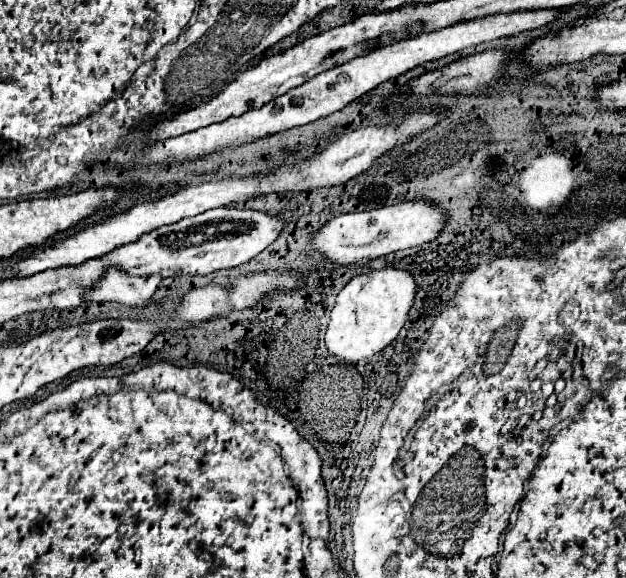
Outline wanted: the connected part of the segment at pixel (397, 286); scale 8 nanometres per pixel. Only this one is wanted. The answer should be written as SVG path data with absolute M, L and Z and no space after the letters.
M385 267L353 277L337 295L331 321L325 333L325 345L331 355L357 363L385 349L401 331L415 297L415 279L395 267Z

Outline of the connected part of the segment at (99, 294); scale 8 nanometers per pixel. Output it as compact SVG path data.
M109 269L105 277L99 281L99 285L85 295L85 299L91 301L117 301L121 305L129 307L153 307L153 295L159 285L159 277L135 277L127 275L119 269Z

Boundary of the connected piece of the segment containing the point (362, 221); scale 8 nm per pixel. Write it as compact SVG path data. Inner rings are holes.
M405 201L399 205L381 207L365 213L337 215L311 235L309 247L315 255L323 255L329 263L345 267L361 263L363 259L375 259L399 249L409 249L427 243L439 235L443 225L445 217L429 201Z

